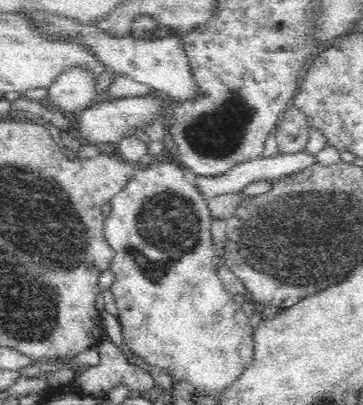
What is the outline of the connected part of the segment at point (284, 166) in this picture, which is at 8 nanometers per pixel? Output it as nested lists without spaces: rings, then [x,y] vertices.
[[[304,151],[293,155],[257,158],[231,168],[226,174],[215,177],[191,176],[191,181],[205,199],[211,200],[221,194],[241,192],[249,184],[259,180],[273,183],[278,179],[291,177],[316,163],[316,156]]]

